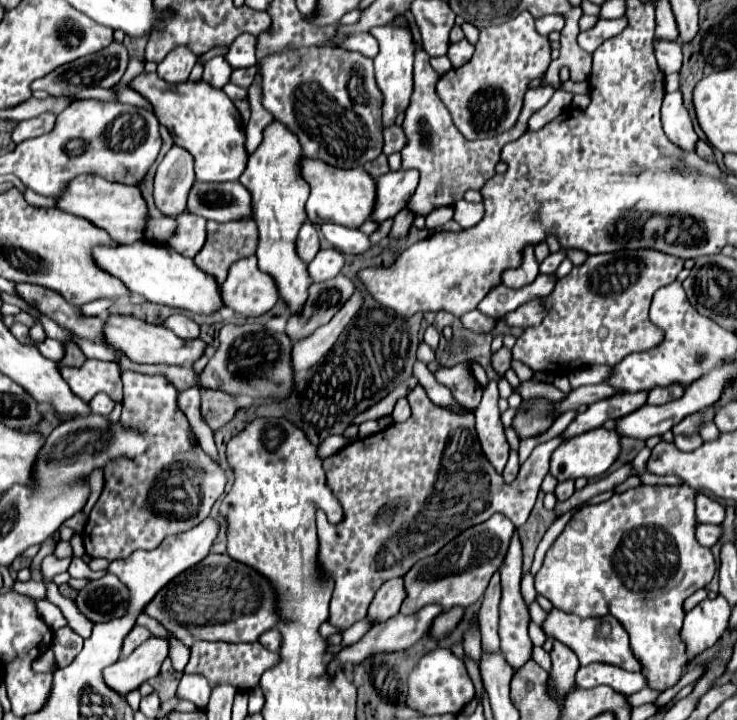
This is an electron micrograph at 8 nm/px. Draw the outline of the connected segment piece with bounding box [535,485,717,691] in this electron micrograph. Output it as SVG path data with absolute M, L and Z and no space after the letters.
M639 485L625 493L615 493L603 503L587 505L565 525L563 533L549 547L543 567L535 575L537 593L547 597L553 607L581 617L617 617L629 633L631 649L643 663L649 685L659 691L675 685L689 661L679 637L685 617L683 601L703 589L717 569L711 551L695 539L695 495L697 491L687 485Z

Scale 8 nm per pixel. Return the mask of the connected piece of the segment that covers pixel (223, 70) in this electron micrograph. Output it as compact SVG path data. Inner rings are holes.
M213 57L211 61L205 63L205 71L203 71L203 81L207 81L211 87L221 89L225 83L229 83L229 75L231 75L231 65L227 65L225 57Z

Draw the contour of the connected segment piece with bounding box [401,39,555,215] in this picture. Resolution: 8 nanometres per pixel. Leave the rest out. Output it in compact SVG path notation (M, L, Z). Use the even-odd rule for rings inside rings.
M413 39L415 47L415 89L411 97L411 105L405 111L403 131L407 137L407 145L403 147L403 169L417 169L421 173L419 187L415 195L409 201L409 207L415 215L427 215L431 209L441 205L455 205L463 199L463 193L469 189L481 189L487 179L495 175L495 165L499 161L499 151L505 143L519 139L527 131L529 117L539 111L555 89L551 85L537 85L525 93L523 111L519 115L519 121L513 129L507 133L501 133L499 137L481 139L481 141L467 141L459 129L455 129L455 123L451 121L451 115L447 113L447 107L439 101L439 95L435 93L435 85L439 81L439 73L431 67L429 55L423 51L423 47Z

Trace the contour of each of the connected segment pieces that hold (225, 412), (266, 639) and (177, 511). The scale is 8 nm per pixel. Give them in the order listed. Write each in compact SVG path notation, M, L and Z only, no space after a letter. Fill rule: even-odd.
M199 387L199 393L201 393L201 417L211 427L213 433L235 417L239 409L235 395L207 387Z
M271 629L271 631L267 631L267 633L263 633L263 635L259 637L259 643L261 643L263 647L271 649L273 653L277 653L277 651L279 651L279 643L283 643L283 639L281 639L281 633L279 633L277 629Z
M125 371L121 377L125 393L121 421L127 427L143 429L147 449L135 461L117 457L111 465L105 465L103 493L91 509L81 535L87 555L107 561L129 557L137 549L151 551L165 537L193 529L207 519L227 481L223 469L201 447L191 445L187 417L175 403L175 387L165 377L135 371Z

